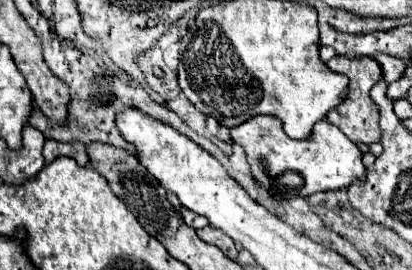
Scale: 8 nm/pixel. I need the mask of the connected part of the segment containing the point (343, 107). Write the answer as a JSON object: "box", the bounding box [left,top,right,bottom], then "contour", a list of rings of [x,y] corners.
{"box":[326,55,382,145],"contour":[[[336,55],[336,57],[332,57],[326,65],[328,65],[332,71],[344,73],[344,75],[350,79],[350,93],[348,93],[348,97],[346,97],[336,109],[332,109],[332,111],[326,115],[328,123],[336,125],[352,143],[370,145],[370,143],[380,141],[378,107],[376,107],[376,103],[372,103],[372,99],[370,99],[370,89],[374,87],[376,81],[382,81],[382,69],[380,69],[378,61],[372,59],[372,57],[342,57],[342,55]]]}

